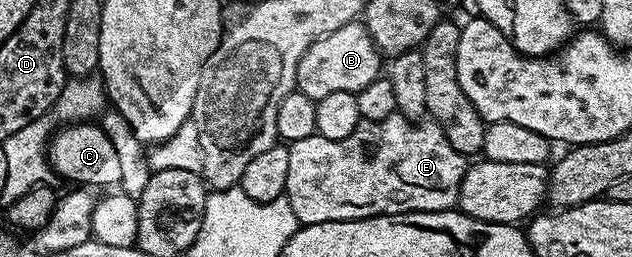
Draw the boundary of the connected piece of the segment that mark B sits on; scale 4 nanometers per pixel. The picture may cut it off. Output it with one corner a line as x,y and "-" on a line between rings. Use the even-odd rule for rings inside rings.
352,22
333,30
327,36
322,36
317,42
313,42
307,47
301,62
297,66
295,87
298,92
313,98
315,101
325,98
325,94
338,94
340,90
360,92
365,90
365,86
369,86
369,82
380,79
381,64
379,68
379,60
381,61
379,47
368,34
367,27
362,22

